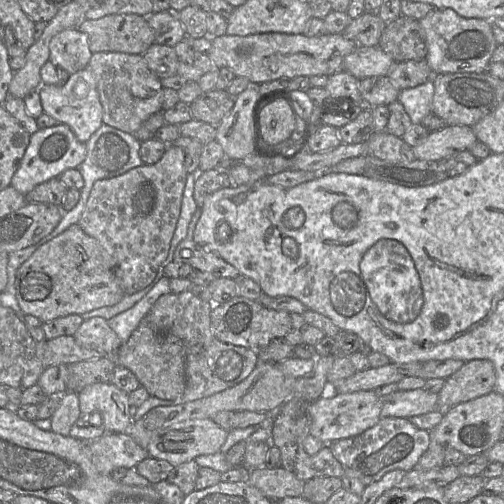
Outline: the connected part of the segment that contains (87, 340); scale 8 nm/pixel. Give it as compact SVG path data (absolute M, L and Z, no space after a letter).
M92 317L83 321L74 334L74 338L85 348L108 354L115 354L122 344L108 321L102 317Z

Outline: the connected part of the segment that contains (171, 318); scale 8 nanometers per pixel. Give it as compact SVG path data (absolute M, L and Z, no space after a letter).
M191 291L170 292L160 296L146 315L145 320L154 329L179 338L185 347L186 387L184 393L174 400L174 405L208 397L237 385L249 376L259 362L257 351L222 342L213 334L210 319L213 306L214 303L200 299Z

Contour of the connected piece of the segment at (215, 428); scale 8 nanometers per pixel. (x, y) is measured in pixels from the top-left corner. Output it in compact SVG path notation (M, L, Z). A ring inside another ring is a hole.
M189 419L158 431L146 451L152 458L177 466L200 455L220 452L227 435L228 431L213 419Z

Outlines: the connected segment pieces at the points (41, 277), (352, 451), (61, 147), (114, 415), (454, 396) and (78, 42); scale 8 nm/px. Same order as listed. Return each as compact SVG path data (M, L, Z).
M79 224L41 245L17 270L15 296L21 315L31 315L42 323L72 314L113 306L124 296L110 268L110 258Z
M384 417L358 436L332 442L330 448L345 472L367 486L390 471L403 470L407 473L416 468L421 456L433 442L430 432L417 428L408 418Z
M58 123L52 127L40 128L31 134L29 145L14 173L10 186L22 195L28 194L36 186L72 168L78 168L86 158L86 144L80 142L69 126Z
M111 382L91 384L82 389L78 397L82 415L101 414L105 433L126 433L134 421L129 394Z
M475 359L464 362L462 367L445 379L438 393L438 409L448 410L494 390L496 369L486 359Z
M78 28L56 34L50 41L49 50L49 60L70 75L85 69L92 56L88 36Z

